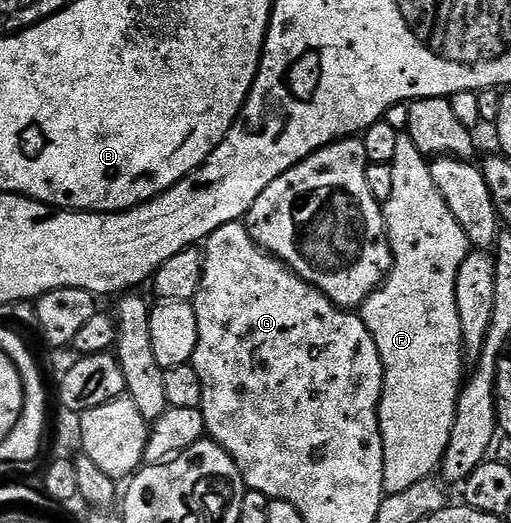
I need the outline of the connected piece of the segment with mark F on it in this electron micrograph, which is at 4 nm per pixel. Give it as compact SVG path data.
M408 138L398 139L391 167L393 189L391 198L383 205L383 215L389 249L393 252L393 269L386 276L384 284L365 299L359 315L383 362L381 405L377 407L383 442L383 486L386 493L399 494L415 486L415 482L430 479L440 469L441 457L451 438L457 393L463 383L463 349L459 314L455 310L455 278L457 265L469 255L471 245L429 181L429 164Z

